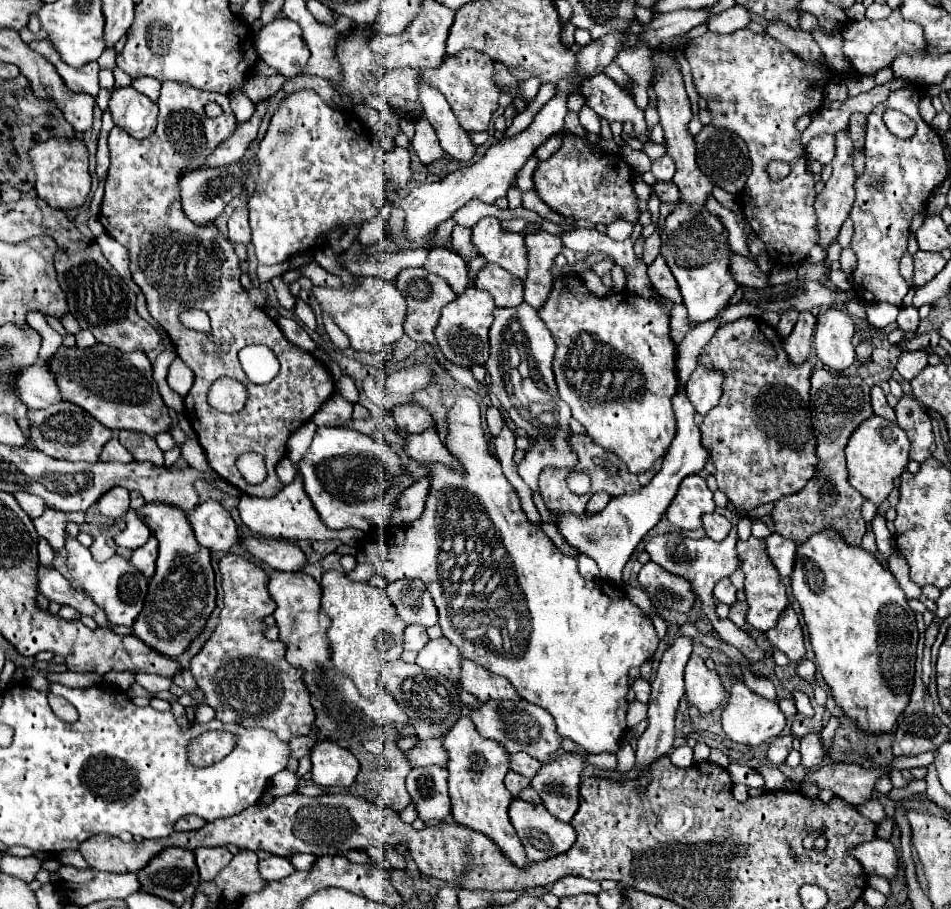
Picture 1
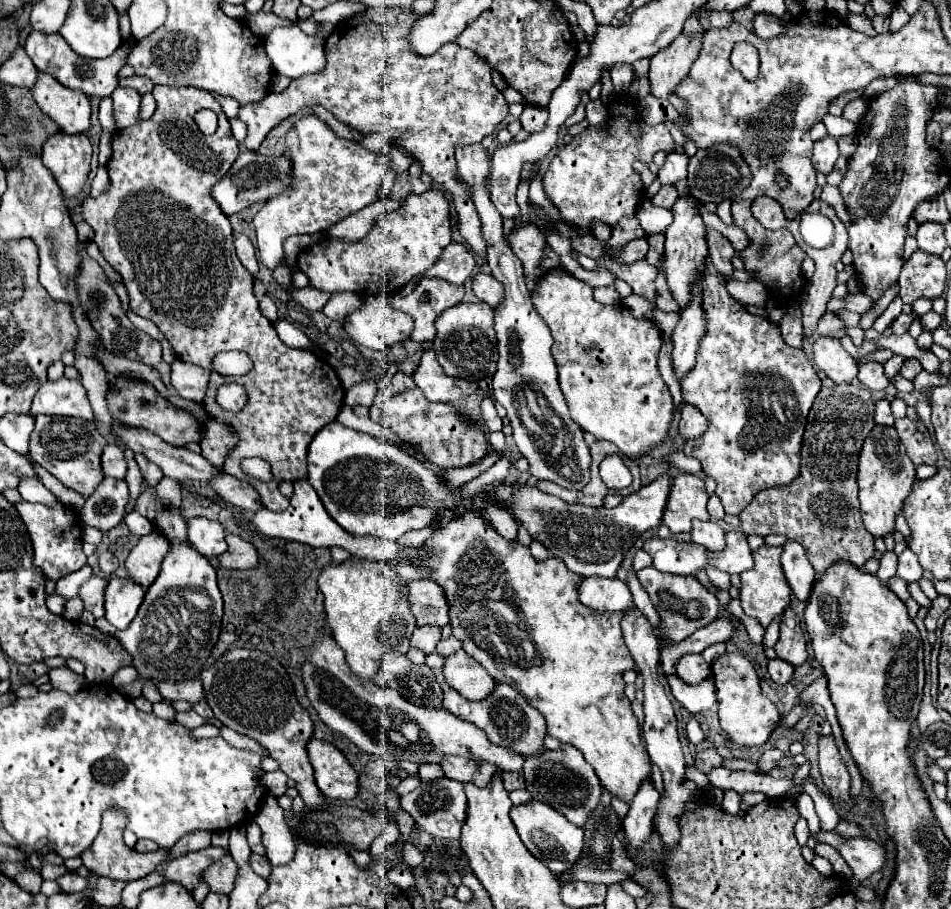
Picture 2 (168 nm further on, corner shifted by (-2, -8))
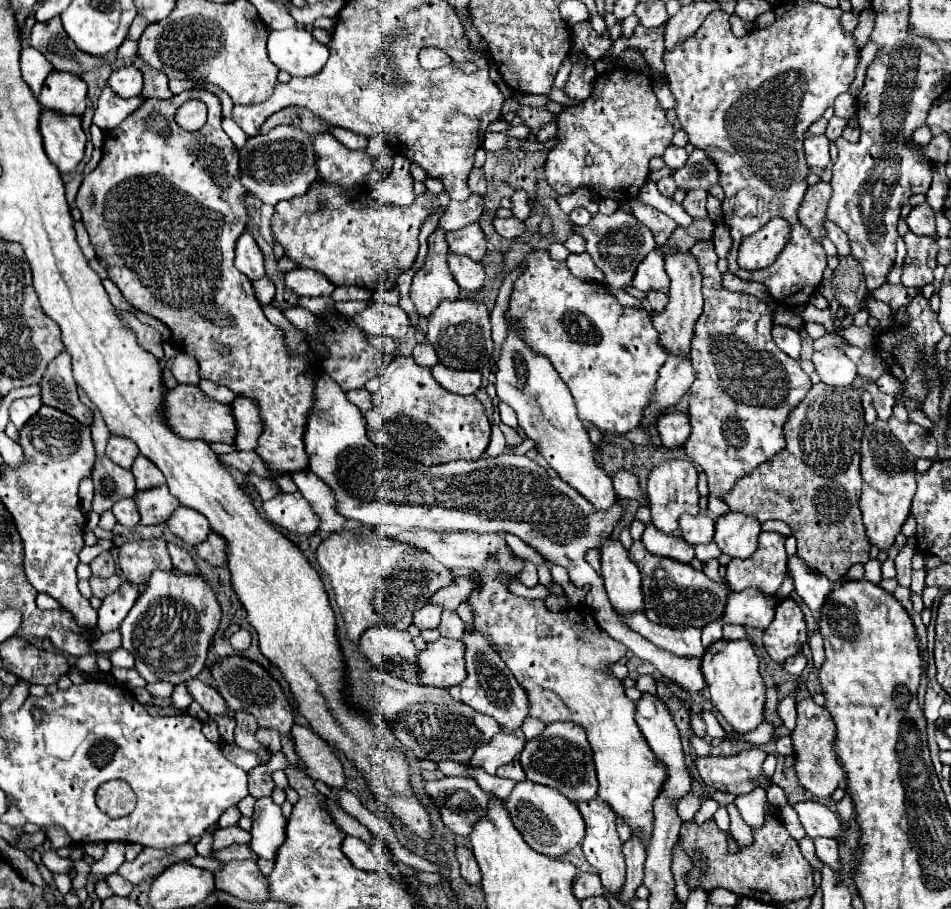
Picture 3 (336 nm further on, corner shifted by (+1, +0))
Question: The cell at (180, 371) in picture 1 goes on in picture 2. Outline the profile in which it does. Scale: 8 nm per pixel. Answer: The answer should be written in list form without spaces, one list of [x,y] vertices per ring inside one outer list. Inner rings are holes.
[[[175,359],[171,365],[171,385],[177,389],[177,393],[183,399],[195,401],[195,403],[203,403],[205,391],[207,391],[207,383],[209,383],[209,371],[185,363],[181,359]]]

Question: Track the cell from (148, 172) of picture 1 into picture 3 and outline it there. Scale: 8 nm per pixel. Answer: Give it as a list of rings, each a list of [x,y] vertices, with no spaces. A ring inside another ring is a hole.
[[[186,91],[186,93],[178,93],[178,95],[172,95],[170,99],[146,99],[142,103],[140,109],[136,109],[132,115],[128,115],[116,129],[110,129],[106,131],[106,139],[104,139],[104,147],[102,147],[102,161],[98,163],[98,167],[82,181],[80,185],[80,191],[78,191],[78,197],[76,197],[76,207],[80,209],[82,213],[82,223],[90,235],[90,241],[98,253],[98,261],[102,267],[106,267],[108,271],[108,277],[118,285],[118,289],[122,291],[124,299],[136,307],[138,311],[146,313],[146,315],[152,315],[156,317],[158,321],[162,321],[170,333],[172,333],[172,345],[178,349],[178,351],[186,351],[186,353],[192,353],[198,363],[200,363],[200,377],[206,379],[206,381],[212,381],[212,383],[218,383],[218,385],[226,385],[228,389],[232,389],[238,397],[246,397],[250,399],[252,403],[258,405],[260,409],[260,419],[262,419],[262,435],[258,437],[258,445],[254,449],[254,453],[266,463],[266,467],[274,473],[274,477],[280,477],[280,475],[292,475],[296,471],[304,471],[308,469],[308,455],[304,451],[304,431],[306,431],[306,423],[308,423],[308,415],[310,415],[310,409],[316,401],[316,395],[314,395],[314,385],[316,385],[316,379],[318,379],[318,371],[312,369],[310,365],[310,359],[304,357],[304,355],[298,355],[294,353],[286,343],[284,343],[284,333],[272,325],[266,315],[262,313],[262,305],[258,303],[256,295],[254,295],[254,289],[252,289],[252,281],[242,275],[236,267],[234,267],[234,247],[236,247],[236,239],[242,235],[242,231],[246,229],[246,223],[248,223],[248,213],[246,213],[246,203],[244,203],[244,195],[242,193],[242,185],[238,181],[238,149],[234,147],[234,143],[230,141],[230,137],[224,133],[222,129],[222,107],[220,107],[220,101],[214,93],[210,91]],[[188,99],[204,99],[204,103],[208,105],[208,123],[206,127],[202,127],[200,131],[196,133],[190,133],[190,131],[184,131],[176,121],[174,121],[174,111],[186,103]],[[212,341],[220,341],[220,343],[226,343],[230,345],[234,351],[230,357],[220,357],[212,351]]]

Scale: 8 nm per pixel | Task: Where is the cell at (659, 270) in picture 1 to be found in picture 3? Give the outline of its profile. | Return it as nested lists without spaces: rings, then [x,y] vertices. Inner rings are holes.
[[[648,291],[646,299],[650,301],[650,305],[652,305],[654,311],[662,311],[662,309],[666,307],[666,303],[668,303],[668,293],[662,293],[662,291]]]

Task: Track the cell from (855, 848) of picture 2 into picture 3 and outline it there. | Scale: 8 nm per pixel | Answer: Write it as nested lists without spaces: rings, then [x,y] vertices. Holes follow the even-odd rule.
[[[798,801],[792,805],[792,809],[798,813],[800,823],[808,837],[838,839],[844,835],[840,817],[836,813],[832,813],[826,805],[816,803],[816,801]]]

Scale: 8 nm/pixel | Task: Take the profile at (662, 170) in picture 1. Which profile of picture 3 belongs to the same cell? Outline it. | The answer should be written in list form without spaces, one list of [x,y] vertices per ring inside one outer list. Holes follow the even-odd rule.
[[[670,145],[670,147],[666,149],[666,153],[662,155],[662,159],[664,159],[664,163],[666,163],[670,169],[680,169],[682,165],[686,165],[688,153],[686,153],[686,149],[680,149],[680,147],[676,147],[676,145]]]

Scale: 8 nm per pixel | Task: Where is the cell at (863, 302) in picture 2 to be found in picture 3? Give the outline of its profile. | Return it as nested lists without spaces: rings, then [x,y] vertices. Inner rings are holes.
[[[884,283],[884,285],[878,287],[876,291],[868,291],[866,297],[876,299],[876,301],[884,301],[884,303],[888,303],[892,309],[898,309],[900,305],[908,305],[918,293],[920,293],[920,289],[906,289],[904,285]]]

